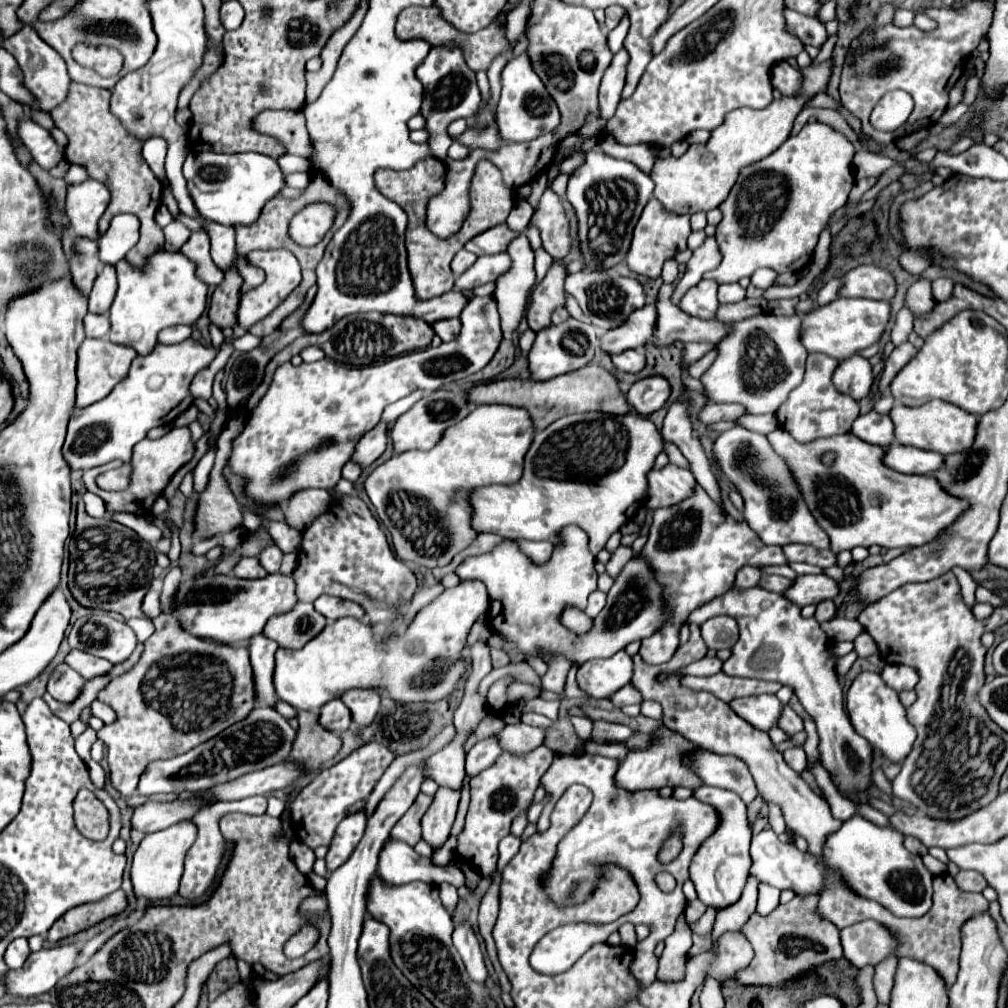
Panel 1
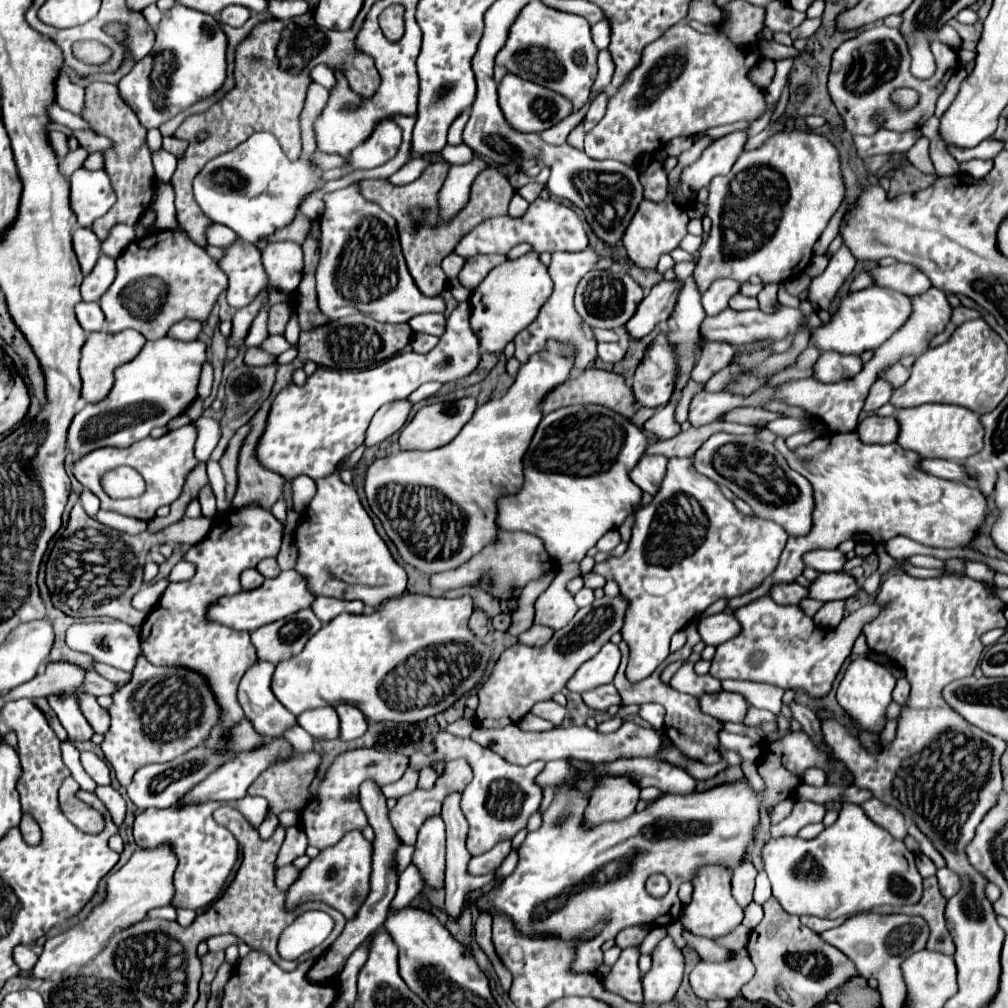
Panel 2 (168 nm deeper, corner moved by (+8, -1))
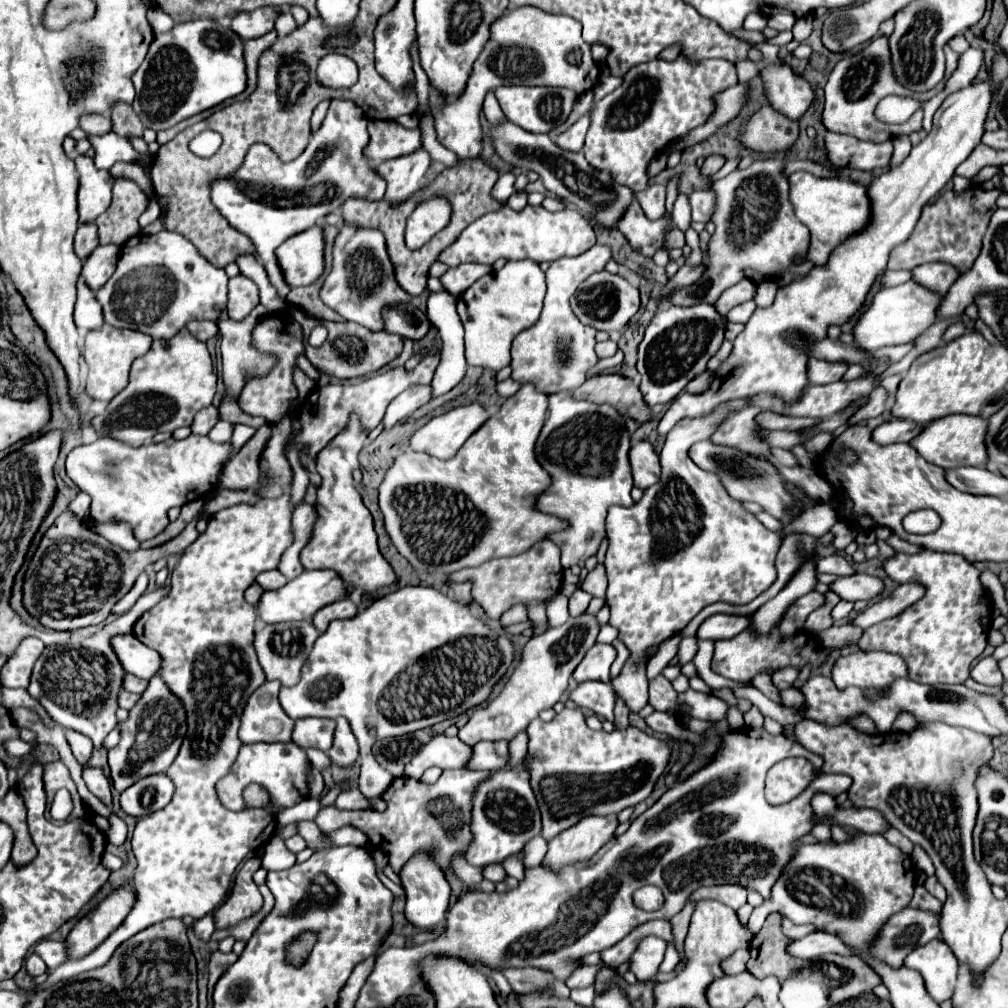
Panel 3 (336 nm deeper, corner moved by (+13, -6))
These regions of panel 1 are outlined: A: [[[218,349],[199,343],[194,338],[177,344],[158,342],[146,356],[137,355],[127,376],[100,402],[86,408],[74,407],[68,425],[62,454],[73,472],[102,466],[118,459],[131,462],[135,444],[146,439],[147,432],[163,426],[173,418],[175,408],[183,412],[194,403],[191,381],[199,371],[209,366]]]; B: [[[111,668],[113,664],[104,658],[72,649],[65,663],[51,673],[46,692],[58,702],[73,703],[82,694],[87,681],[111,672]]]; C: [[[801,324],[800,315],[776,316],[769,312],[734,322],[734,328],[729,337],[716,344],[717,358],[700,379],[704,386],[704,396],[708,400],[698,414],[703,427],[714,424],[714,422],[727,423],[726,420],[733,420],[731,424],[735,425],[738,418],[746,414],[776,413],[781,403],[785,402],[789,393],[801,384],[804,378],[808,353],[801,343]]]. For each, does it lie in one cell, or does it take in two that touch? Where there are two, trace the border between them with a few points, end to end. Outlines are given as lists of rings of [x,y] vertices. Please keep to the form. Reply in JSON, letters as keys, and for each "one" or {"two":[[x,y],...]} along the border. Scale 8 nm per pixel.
{"A":"one","B":{"two":[[65,663],[77,672],[88,680]]},"C":{"two":[[708,401],[737,402],[745,408],[747,413]]}}

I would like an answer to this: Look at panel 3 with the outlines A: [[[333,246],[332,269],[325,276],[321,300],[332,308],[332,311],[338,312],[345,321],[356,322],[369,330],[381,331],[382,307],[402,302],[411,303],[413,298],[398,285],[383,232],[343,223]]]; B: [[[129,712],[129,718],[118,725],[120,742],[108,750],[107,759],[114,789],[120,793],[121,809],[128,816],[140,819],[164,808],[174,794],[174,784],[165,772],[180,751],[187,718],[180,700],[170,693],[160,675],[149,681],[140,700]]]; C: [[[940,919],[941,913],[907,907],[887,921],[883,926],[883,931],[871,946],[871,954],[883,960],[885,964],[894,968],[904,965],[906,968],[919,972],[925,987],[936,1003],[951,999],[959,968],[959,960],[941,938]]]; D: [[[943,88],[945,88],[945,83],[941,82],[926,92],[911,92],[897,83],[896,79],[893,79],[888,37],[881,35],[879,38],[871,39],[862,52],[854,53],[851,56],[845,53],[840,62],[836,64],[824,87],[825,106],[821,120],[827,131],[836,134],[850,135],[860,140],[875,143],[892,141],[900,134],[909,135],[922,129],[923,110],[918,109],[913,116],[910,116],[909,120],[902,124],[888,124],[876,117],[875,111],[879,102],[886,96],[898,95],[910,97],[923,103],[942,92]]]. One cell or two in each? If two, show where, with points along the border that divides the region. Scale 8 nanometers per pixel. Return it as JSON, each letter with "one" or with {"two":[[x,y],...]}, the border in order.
{"A":"one","B":{"two":[[164,773],[150,774],[139,778],[120,793]]},"C":{"two":[[940,937],[934,937],[923,945],[914,947],[903,958],[903,964]]},"D":"one"}

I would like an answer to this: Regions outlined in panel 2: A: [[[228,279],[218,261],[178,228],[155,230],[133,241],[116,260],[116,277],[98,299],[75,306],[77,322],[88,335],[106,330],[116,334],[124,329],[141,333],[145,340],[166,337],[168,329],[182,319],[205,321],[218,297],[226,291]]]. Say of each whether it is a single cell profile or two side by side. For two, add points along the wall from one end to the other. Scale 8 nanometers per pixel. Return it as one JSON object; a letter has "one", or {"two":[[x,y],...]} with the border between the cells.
{"A":{"two":[[98,301],[104,316],[105,328]]}}

